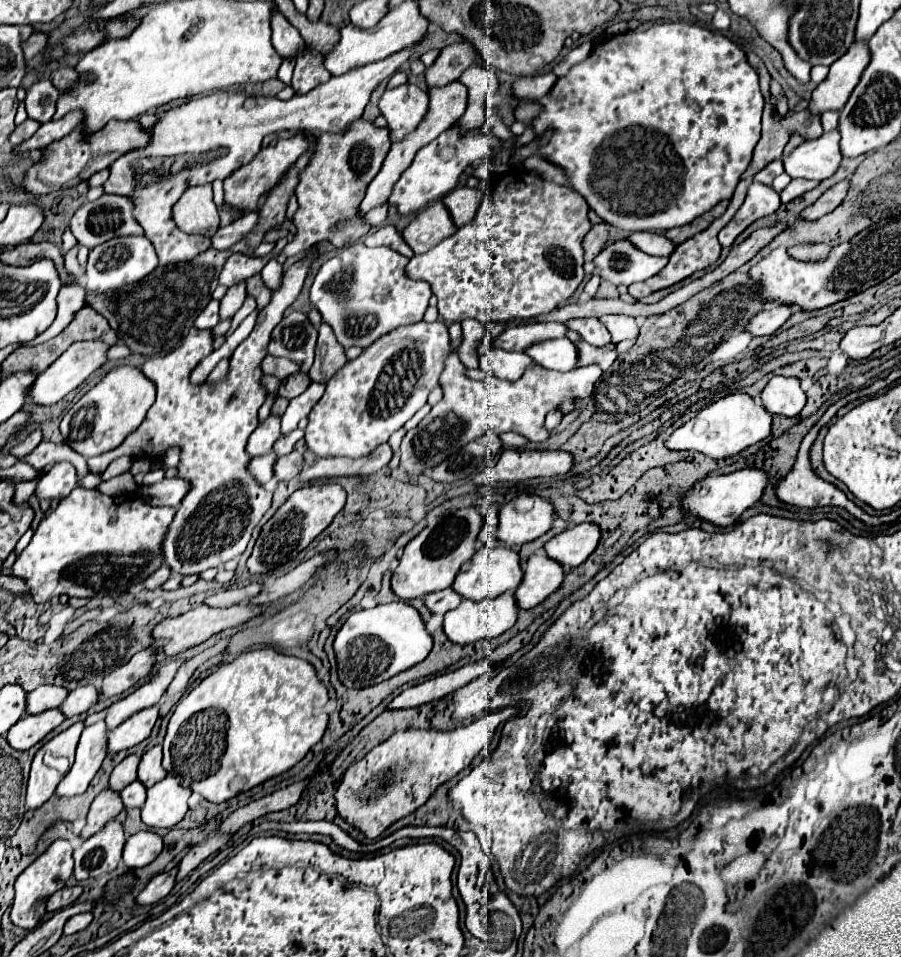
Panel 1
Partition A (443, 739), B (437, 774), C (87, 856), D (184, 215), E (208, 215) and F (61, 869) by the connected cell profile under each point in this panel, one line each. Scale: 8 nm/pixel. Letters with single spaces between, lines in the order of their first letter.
A B
C
D E
F

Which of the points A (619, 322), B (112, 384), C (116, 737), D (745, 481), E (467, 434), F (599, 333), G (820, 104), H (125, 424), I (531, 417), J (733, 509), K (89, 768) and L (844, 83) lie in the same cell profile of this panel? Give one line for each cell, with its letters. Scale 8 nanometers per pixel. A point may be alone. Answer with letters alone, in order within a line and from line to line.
A
B H
C
D J
E I
F
G L
K

